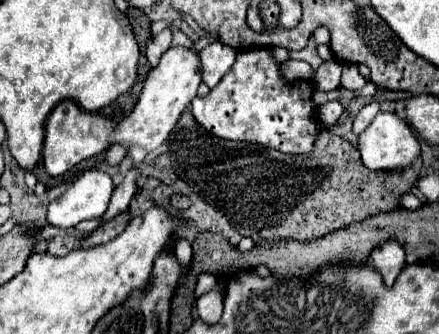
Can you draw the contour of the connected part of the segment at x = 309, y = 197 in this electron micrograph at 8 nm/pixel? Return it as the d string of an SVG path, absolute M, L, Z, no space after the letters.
M186 109L180 117L180 123L176 123L168 143L170 161L176 175L182 181L186 181L208 205L222 211L228 217L230 225L242 237L250 237L256 243L318 239L352 223L360 223L372 215L400 209L400 197L412 193L422 169L422 159L416 159L412 167L408 167L406 171L372 171L364 167L364 163L360 161L356 145L344 141L342 137L330 131L318 133L314 151L308 155L288 155L256 143L226 141L216 135L210 135L204 127L200 127L192 117L190 109Z

